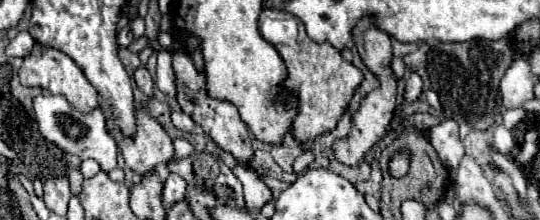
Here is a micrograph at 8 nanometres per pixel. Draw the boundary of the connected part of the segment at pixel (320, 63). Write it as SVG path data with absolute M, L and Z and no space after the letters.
M299 25L297 45L299 45L297 51L293 51L291 47L277 47L277 49L283 55L287 69L289 69L289 77L285 81L285 87L289 91L297 93L297 97L301 101L299 113L293 121L291 131L303 143L307 139L313 139L313 137L333 129L333 125L337 125L337 117L343 115L353 91L363 81L363 73L353 63L345 61L341 57L341 53L331 43L327 43L327 41L315 43L313 39L309 39L303 25Z

